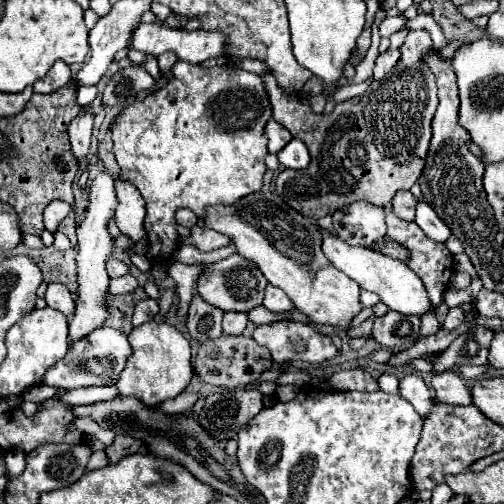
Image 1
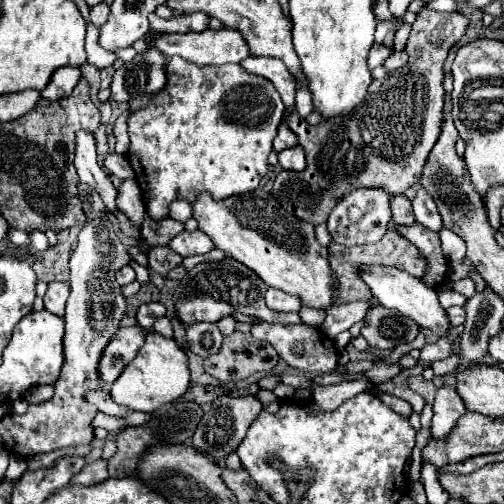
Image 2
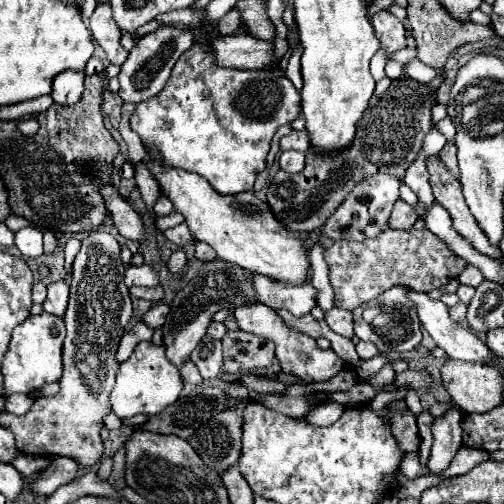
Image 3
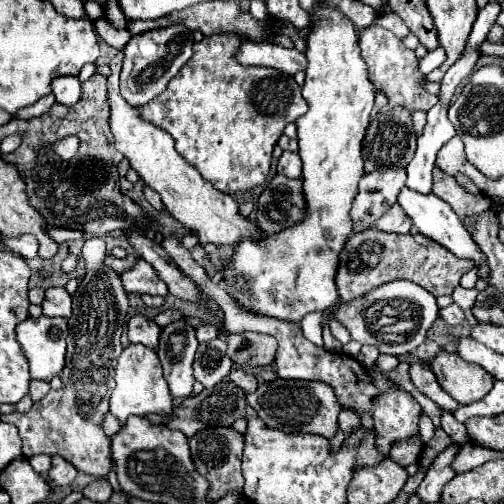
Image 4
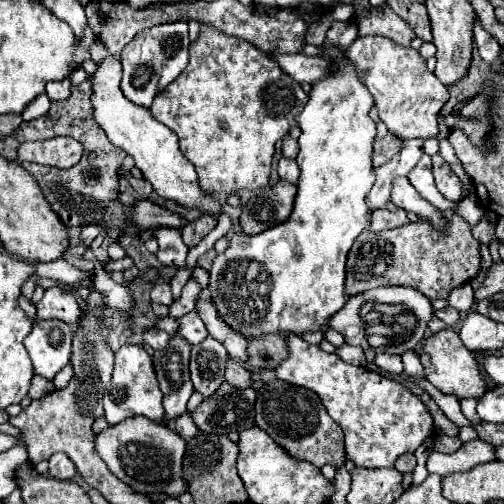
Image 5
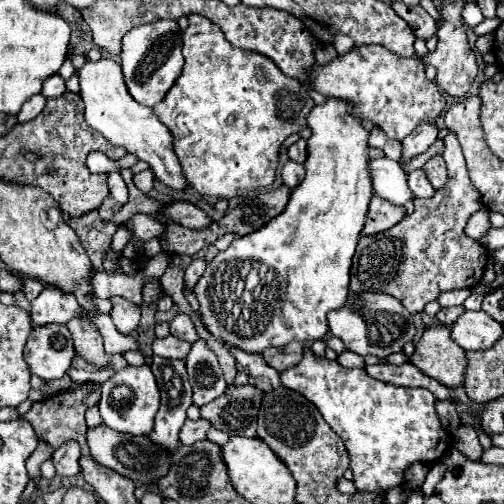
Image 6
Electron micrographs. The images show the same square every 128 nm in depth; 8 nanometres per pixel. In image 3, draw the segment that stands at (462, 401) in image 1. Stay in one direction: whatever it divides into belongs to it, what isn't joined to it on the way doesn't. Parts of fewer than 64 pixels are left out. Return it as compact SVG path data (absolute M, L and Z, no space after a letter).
M452 406L446 416L434 420L434 424L432 424L434 446L432 446L432 454L428 460L428 470L432 476L442 474L454 460L456 452L462 448L460 420L462 420L462 416L456 410L456 406Z

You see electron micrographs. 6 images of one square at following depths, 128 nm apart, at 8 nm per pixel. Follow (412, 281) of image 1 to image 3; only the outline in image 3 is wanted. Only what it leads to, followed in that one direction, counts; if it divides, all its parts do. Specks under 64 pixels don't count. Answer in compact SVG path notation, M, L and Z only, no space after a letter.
M416 290L410 292L410 298L418 308L422 326L432 336L432 340L446 350L450 358L496 366L494 352L468 328L456 324L448 316L448 308L440 300L430 300L424 292Z

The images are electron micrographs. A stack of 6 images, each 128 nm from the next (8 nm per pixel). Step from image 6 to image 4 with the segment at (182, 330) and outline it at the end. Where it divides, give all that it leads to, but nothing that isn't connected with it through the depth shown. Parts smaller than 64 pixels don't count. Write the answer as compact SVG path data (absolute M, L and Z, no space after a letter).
M202 324L202 326L196 328L198 342L210 342L216 336L218 336L218 332L216 332L216 328L212 328L212 324Z

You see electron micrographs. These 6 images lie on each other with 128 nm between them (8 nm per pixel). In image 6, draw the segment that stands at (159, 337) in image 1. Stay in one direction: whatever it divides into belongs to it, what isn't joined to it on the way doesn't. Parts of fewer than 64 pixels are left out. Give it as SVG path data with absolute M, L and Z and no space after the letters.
M144 364L140 368L126 366L124 370L116 372L110 380L102 384L102 398L100 398L100 416L104 418L104 424L126 432L130 436L146 436L154 428L154 416L160 406L160 390L156 386L156 378L152 370Z

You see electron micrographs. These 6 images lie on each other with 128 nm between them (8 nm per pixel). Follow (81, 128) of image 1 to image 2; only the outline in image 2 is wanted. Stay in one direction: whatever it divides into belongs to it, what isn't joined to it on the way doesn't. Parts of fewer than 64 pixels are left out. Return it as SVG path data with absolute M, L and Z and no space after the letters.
M78 132L76 134L76 160L74 160L74 166L78 170L80 182L86 188L98 192L98 196L102 198L108 212L118 214L116 188L114 188L110 176L102 170L102 166L96 160L96 144L94 144L94 138L88 132Z

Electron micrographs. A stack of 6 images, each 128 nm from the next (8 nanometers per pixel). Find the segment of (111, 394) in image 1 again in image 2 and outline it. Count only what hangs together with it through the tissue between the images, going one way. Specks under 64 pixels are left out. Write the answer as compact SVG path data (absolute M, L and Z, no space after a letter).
M100 390L100 392L90 392L88 402L92 402L100 412L110 414L110 416L118 416L118 418L128 418L128 410L118 406L112 398L108 390Z

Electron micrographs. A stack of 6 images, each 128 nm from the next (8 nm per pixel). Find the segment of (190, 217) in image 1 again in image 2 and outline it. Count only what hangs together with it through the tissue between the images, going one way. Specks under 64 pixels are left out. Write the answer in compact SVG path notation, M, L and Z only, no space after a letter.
M174 200L170 206L168 206L168 216L178 220L178 222L186 222L190 216L192 216L192 206L186 202L186 200Z

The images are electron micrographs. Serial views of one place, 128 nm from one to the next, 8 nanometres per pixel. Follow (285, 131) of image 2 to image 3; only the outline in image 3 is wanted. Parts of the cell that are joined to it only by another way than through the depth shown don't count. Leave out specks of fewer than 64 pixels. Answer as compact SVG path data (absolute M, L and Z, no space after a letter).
M290 132L288 136L284 136L280 140L280 150L300 150L306 152L308 150L308 134L306 132Z

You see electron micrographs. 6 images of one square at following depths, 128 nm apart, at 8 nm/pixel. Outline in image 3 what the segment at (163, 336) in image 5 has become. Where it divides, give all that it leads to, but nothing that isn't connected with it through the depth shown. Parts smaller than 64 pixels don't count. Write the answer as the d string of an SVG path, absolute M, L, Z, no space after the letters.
M136 322L120 340L120 348L118 348L118 354L116 354L116 360L118 362L124 362L128 360L128 356L132 354L132 350L136 348L138 342L150 342L154 336L154 328L150 328L148 324L144 322Z

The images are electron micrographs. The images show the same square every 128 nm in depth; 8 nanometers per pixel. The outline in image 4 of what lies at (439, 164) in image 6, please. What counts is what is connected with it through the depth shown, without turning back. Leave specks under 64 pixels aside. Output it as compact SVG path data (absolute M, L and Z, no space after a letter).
M438 166L434 168L434 190L432 192L438 198L442 198L444 202L448 202L460 218L466 214L480 214L480 212L492 208L490 198L486 198L484 194L478 194L478 196L468 194L452 176L448 176Z

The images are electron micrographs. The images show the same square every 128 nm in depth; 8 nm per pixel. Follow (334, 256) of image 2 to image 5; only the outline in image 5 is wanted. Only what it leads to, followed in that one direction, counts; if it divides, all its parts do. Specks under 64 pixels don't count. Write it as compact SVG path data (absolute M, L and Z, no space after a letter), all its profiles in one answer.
M444 210L446 230L434 228L428 220L418 218L400 228L370 232L364 230L348 254L346 296L362 294L378 286L410 286L426 298L446 298L448 290L470 282L480 272L480 242L474 240L470 224L454 210Z

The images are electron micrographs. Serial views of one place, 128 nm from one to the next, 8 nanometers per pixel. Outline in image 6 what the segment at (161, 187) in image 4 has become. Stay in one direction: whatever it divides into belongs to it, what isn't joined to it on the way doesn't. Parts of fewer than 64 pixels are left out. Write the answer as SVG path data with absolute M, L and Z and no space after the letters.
M86 60L76 74L80 78L80 98L86 108L88 126L102 132L102 136L110 140L114 146L124 146L128 152L148 162L156 178L160 178L170 188L176 190L186 188L180 162L172 150L172 134L168 134L168 128L158 120L152 108L138 104L128 94L120 64L114 60L98 60L98 62Z

